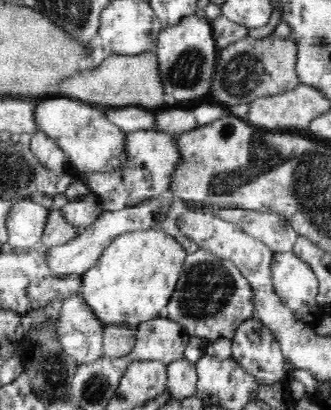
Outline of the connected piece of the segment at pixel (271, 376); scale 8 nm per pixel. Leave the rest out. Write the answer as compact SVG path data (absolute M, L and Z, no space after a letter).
M256 317L238 328L237 336L232 340L232 357L244 371L256 376L264 385L288 384L282 380L286 359L280 344Z

